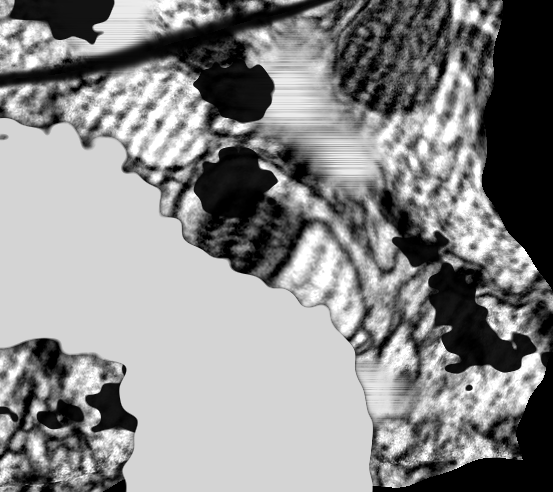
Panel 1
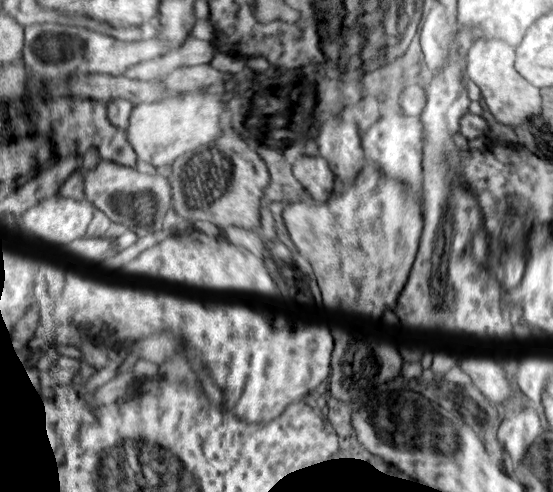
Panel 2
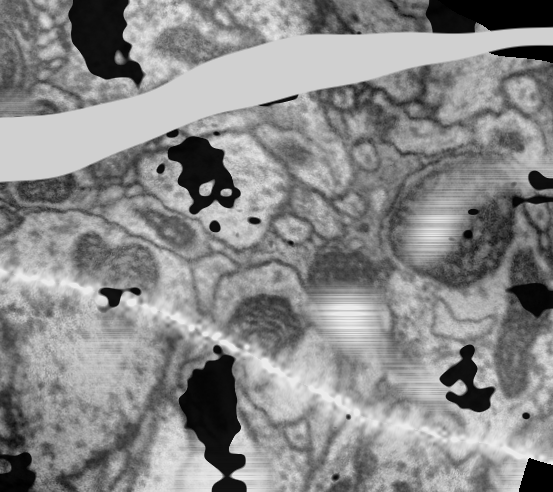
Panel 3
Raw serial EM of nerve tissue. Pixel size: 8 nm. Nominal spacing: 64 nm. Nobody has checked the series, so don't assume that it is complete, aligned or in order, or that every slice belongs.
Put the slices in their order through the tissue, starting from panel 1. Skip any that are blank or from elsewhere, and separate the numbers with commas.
1, 3, 2

